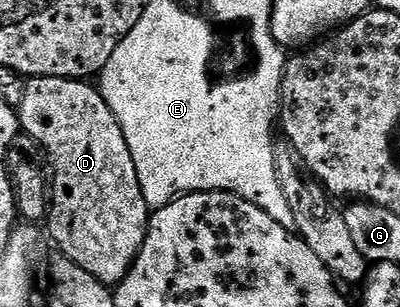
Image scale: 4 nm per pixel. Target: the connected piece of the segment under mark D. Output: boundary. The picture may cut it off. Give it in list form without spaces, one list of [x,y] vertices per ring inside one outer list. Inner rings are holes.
[[[35,76],[25,81],[26,89],[22,92],[22,101],[16,104],[18,113],[18,122],[23,133],[26,132],[34,140],[39,140],[46,147],[46,152],[50,155],[50,164],[54,167],[54,176],[52,172],[52,183],[48,188],[48,225],[50,224],[50,232],[48,228],[48,236],[58,243],[57,251],[61,255],[66,256],[72,262],[76,262],[76,266],[80,266],[84,270],[88,270],[88,274],[92,274],[92,278],[96,278],[101,284],[107,286],[117,286],[122,283],[130,272],[135,258],[140,254],[140,250],[146,241],[146,231],[150,225],[150,217],[152,210],[144,202],[144,194],[140,190],[140,178],[136,178],[136,162],[132,162],[132,150],[128,150],[128,142],[124,138],[124,130],[120,130],[120,122],[116,122],[116,114],[112,114],[112,110],[108,106],[108,102],[104,102],[101,91],[97,87],[94,88],[93,83],[86,80],[69,80],[68,78],[52,78],[51,76]]]

